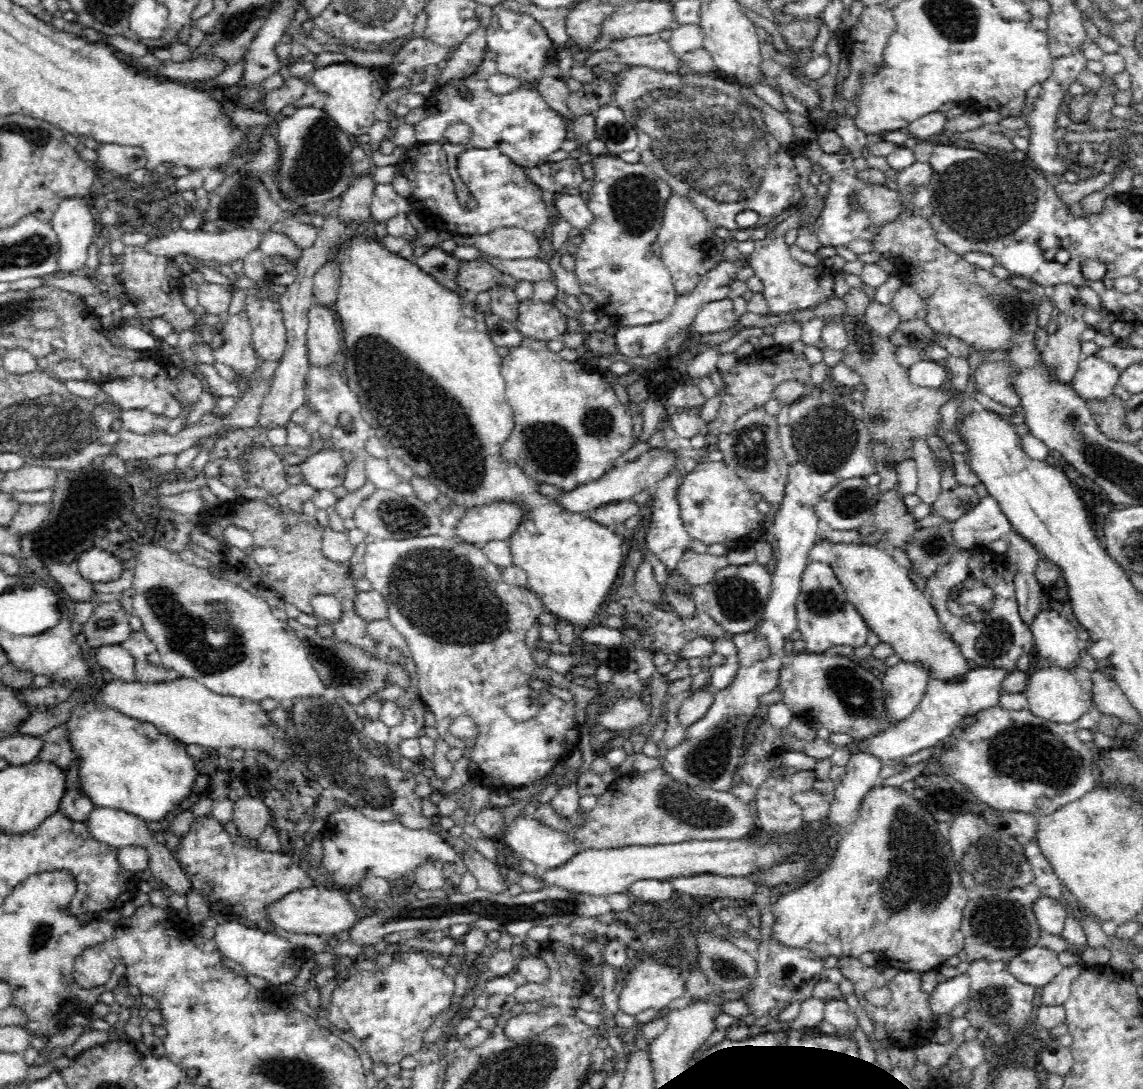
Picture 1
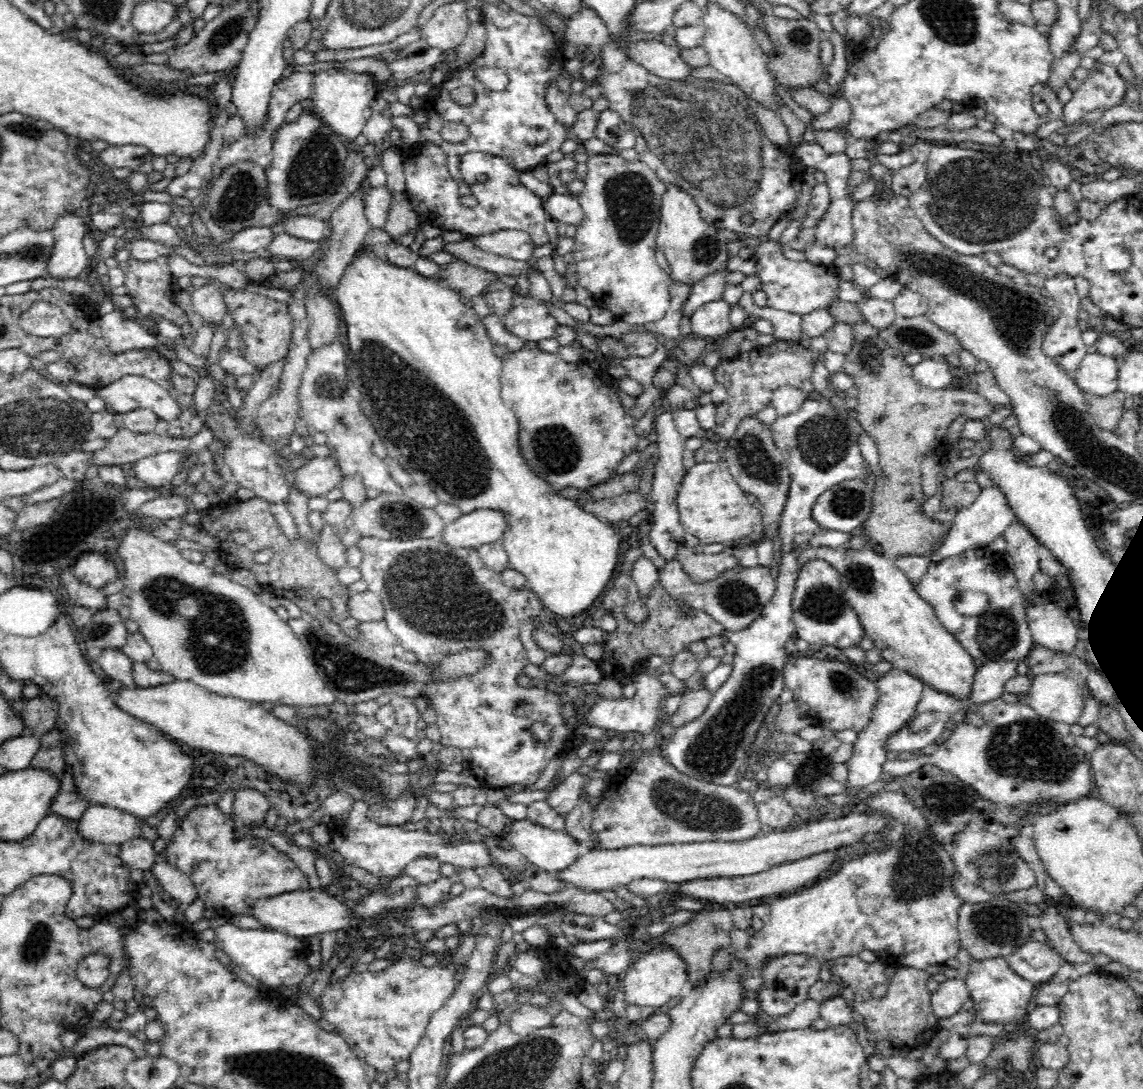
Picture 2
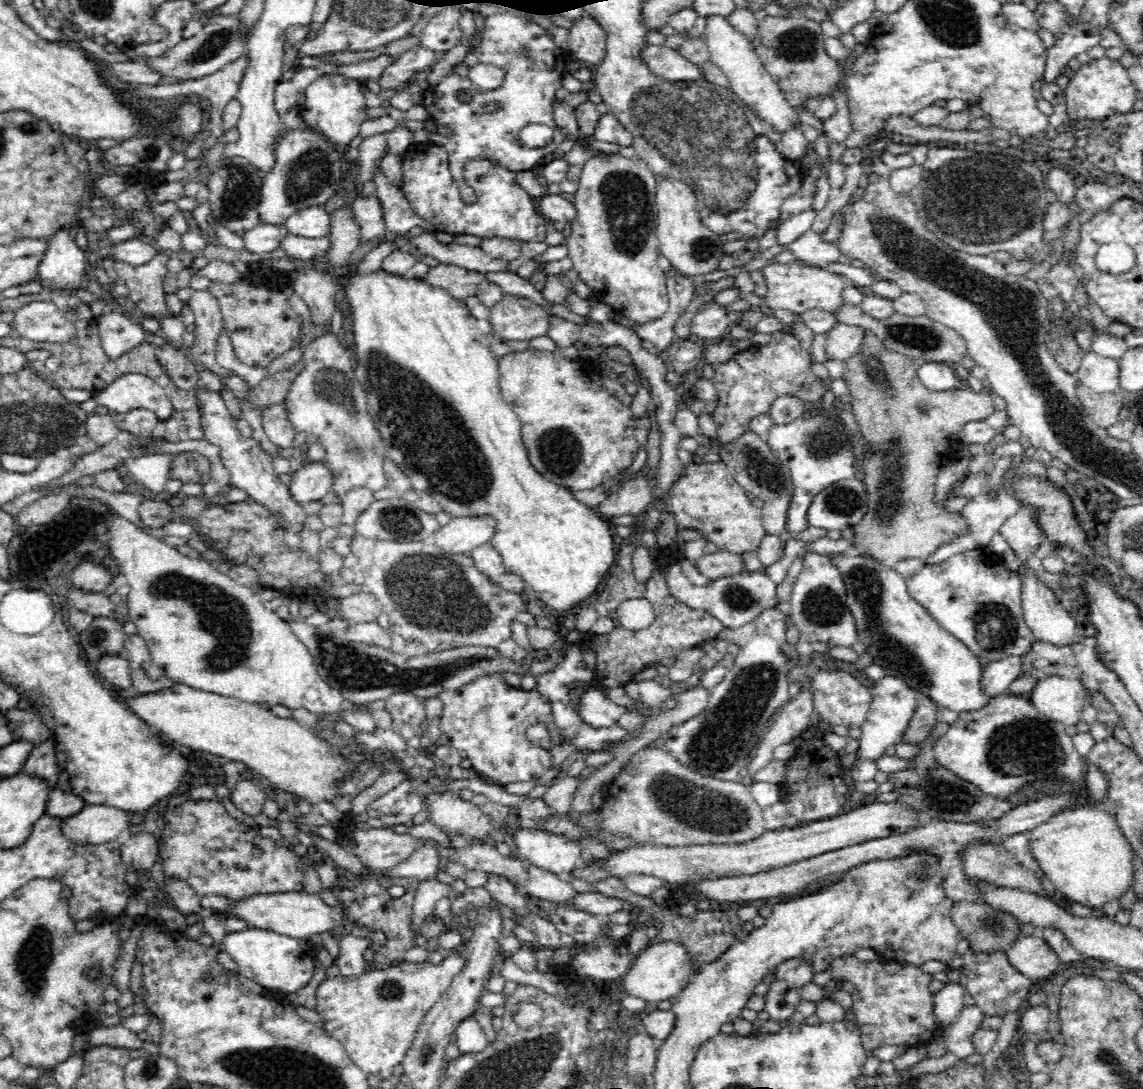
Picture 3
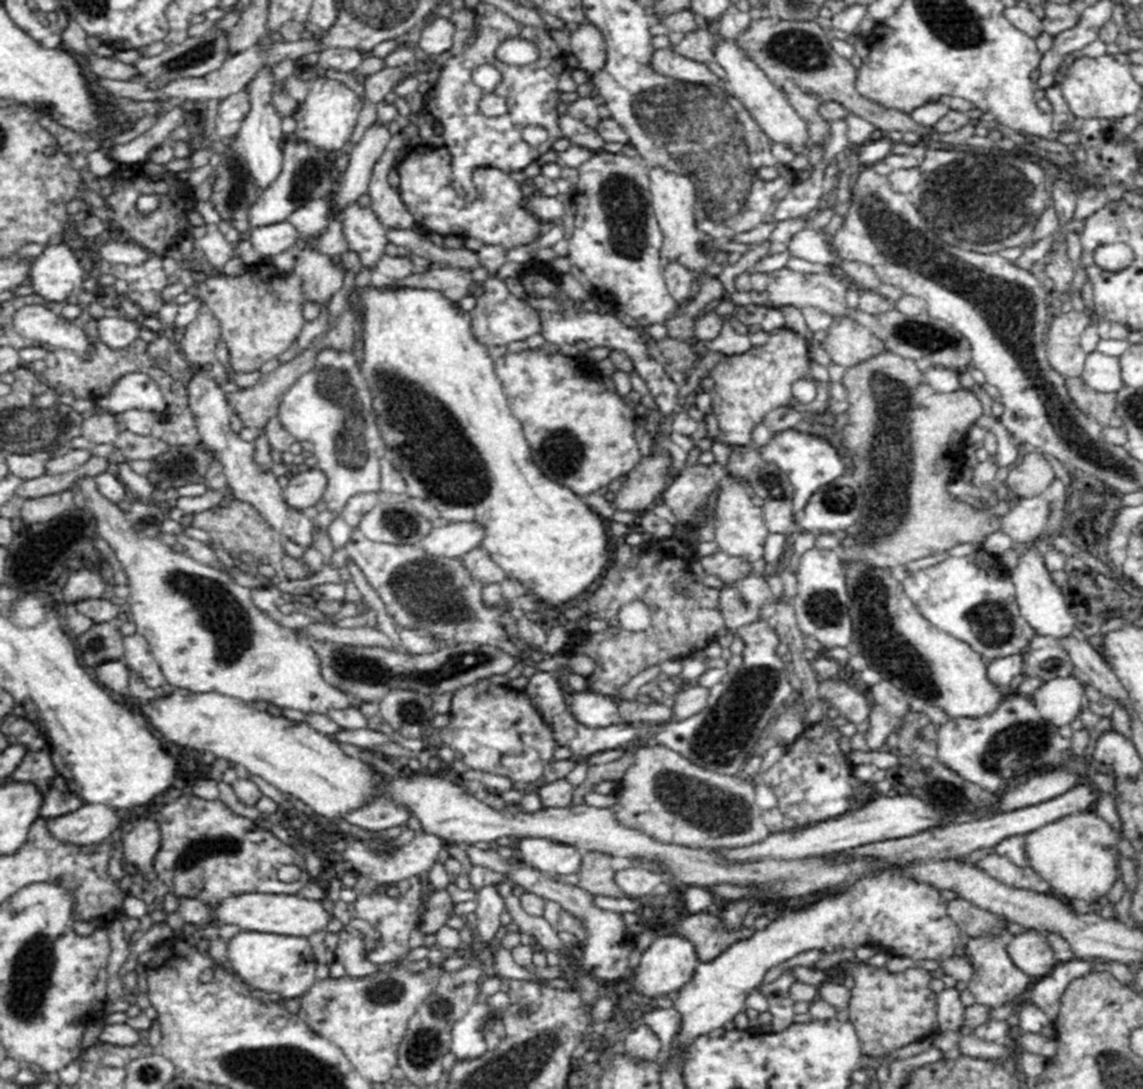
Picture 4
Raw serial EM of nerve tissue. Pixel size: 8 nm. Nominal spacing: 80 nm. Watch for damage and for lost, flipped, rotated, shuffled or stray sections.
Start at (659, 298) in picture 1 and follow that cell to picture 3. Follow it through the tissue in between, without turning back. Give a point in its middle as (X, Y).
(615, 246)

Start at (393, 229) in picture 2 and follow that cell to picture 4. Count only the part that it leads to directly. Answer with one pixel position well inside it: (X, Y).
(386, 201)

